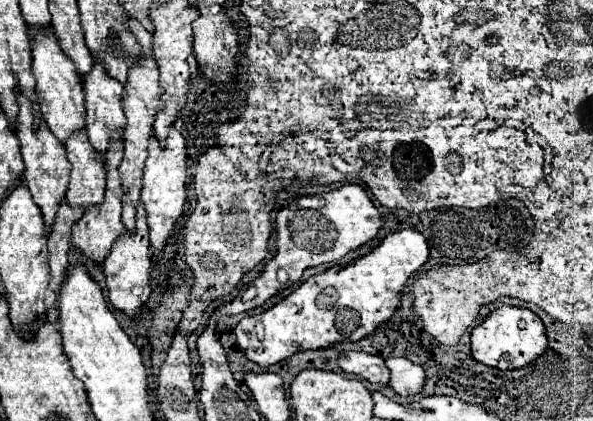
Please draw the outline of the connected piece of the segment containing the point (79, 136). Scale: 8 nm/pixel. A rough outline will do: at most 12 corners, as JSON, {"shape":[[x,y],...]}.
{"shape":[[87,133],[67,141],[71,207],[101,205],[105,167]]}

